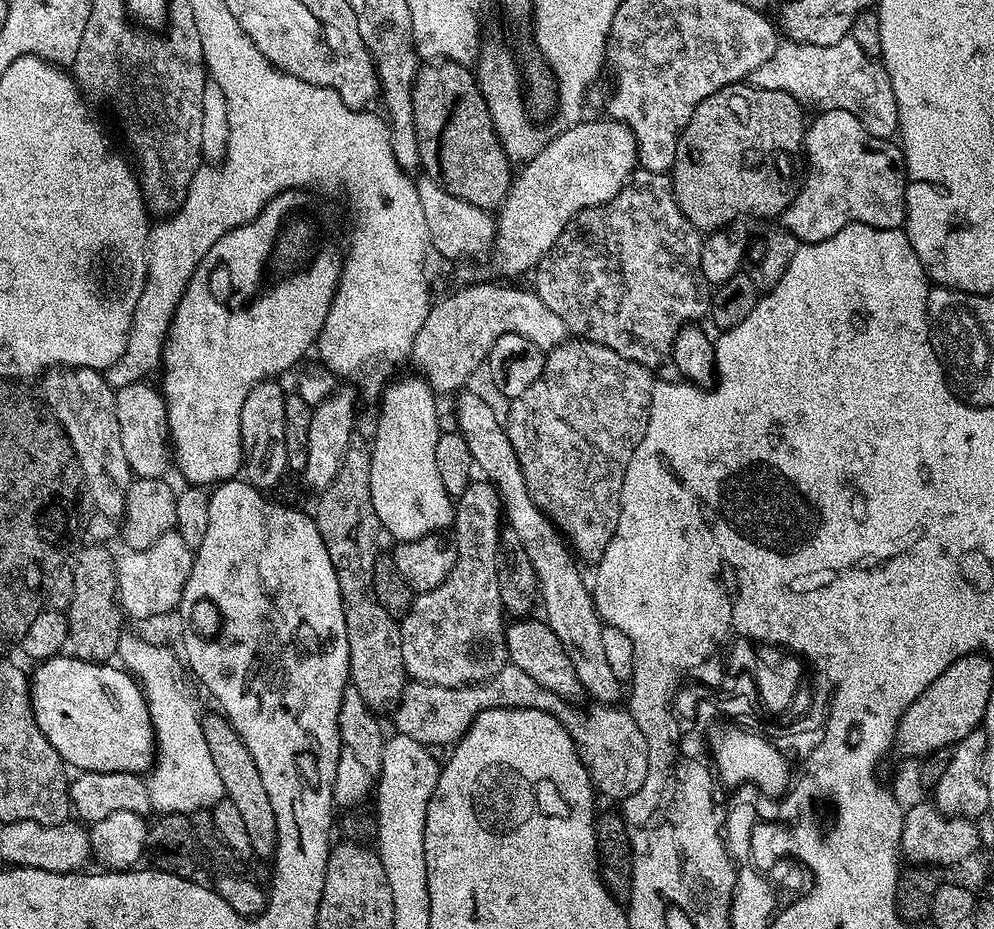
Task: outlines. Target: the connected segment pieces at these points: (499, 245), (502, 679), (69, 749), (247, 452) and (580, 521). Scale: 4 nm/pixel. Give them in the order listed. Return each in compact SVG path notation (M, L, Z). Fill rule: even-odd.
M581 119L579 124L567 125L556 137L545 143L542 151L533 160L527 161L524 168L515 173L512 186L504 203L498 209L494 253L500 259L500 272L504 276L516 276L519 272L531 273L550 246L558 242L562 230L582 210L610 202L610 198L623 190L638 168L636 159L636 139L634 134L620 120Z
M511 662L481 684L447 688L437 684L409 683L394 709L395 731L401 736L414 738L419 744L452 746L466 735L474 718L478 718L478 714L488 708L533 708L558 718L558 722L562 722L562 726L576 743L578 754L592 779L592 787L601 797L609 796L612 800L624 802L644 788L648 765L648 737L642 734L642 730L638 730L638 722L634 722L627 707L596 704L589 712L583 712L573 701L563 700L561 696L554 694L554 690L538 686L538 682L534 682L534 678L526 674L526 670Z
M61 654L37 663L35 668L36 673L33 671L30 676L30 683L32 685L32 709L36 715L38 726L42 730L42 734L50 742L50 746L54 746L54 750L58 750L58 754L63 758L65 765L72 767L73 764L76 770L80 772L134 772L144 774L151 769L158 751L156 747L156 728L152 725L150 710L144 697L144 691L140 688L136 677L131 672L112 662L91 664L90 662L79 660L67 654Z
M275 379L263 380L246 394L240 415L240 437L244 447L243 475L249 484L269 490L289 471L286 458L286 389Z
M569 338L563 344L558 345L557 348L547 349L544 357L544 369L538 378L538 382L534 382L534 386L530 386L530 390L511 397L509 404L512 405L508 408L508 420L506 416L506 431L512 443L512 448L516 452L516 461L520 464L521 470L524 471L529 489L535 490L538 496L538 491L540 491L541 497L539 496L539 499L542 501L547 515L554 521L557 529L570 541L571 547L578 553L581 561L592 560L591 562L598 562L602 558L606 546L610 546L610 538L614 538L614 530L618 530L622 478L626 474L626 466L630 466L630 458L634 454L634 450L638 450L638 442L642 442L642 438L646 434L650 402L652 401L652 385L654 383L654 377L652 376L653 373L649 368L638 362L632 362L630 358L622 358L622 354L610 350L610 346L602 346L598 342L583 338Z

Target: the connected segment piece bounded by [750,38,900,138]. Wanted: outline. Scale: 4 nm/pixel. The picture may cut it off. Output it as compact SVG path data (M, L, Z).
M851 38L834 42L834 46L777 43L772 57L752 72L750 80L757 88L782 90L805 109L816 108L817 113L850 110L850 114L854 114L854 118L866 126L871 136L892 138L900 127L898 102L888 81L888 72L883 63L863 53Z

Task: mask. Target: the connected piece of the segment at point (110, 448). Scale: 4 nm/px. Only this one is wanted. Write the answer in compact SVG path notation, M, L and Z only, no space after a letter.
M54 368L45 372L48 377L48 397L60 413L61 420L71 432L78 453L77 461L82 462L88 494L101 516L119 521L124 515L126 494L134 479L130 462L126 462L126 454L122 447L122 433L118 430L118 410L116 409L116 394L109 386L107 379L95 368Z

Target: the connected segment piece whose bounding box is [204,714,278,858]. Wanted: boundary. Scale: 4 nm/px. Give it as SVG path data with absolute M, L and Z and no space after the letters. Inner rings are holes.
M215 715L204 720L204 733L206 744L210 746L210 758L214 758L214 767L222 777L225 797L241 811L246 834L250 834L252 852L268 858L275 857L278 851L278 822L274 818L274 806L270 806L270 797L266 795L266 786L262 786L262 774L258 774L258 766L254 766L254 758L246 742L242 742L228 717Z

